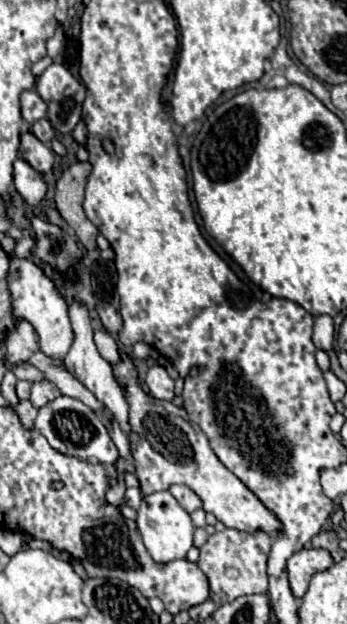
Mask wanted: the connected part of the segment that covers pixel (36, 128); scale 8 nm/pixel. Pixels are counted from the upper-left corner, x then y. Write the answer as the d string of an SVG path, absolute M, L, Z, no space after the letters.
M42 118L42 120L38 120L36 124L32 124L30 132L32 132L40 142L44 142L44 144L50 144L52 138L54 138L54 128L52 128L52 124L50 124L48 118Z

